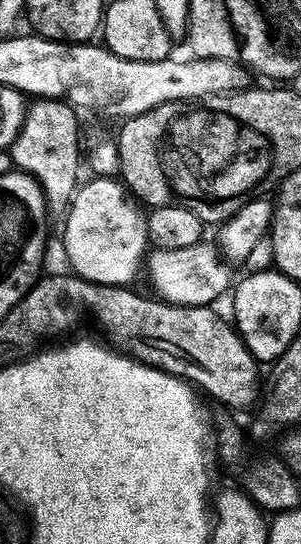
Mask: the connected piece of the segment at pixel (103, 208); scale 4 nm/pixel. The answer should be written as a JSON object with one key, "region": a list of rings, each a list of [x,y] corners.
{"region":[[[96,176],[76,190],[63,231],[65,255],[72,272],[99,286],[134,284],[149,251],[146,214],[126,186],[110,176]]]}

